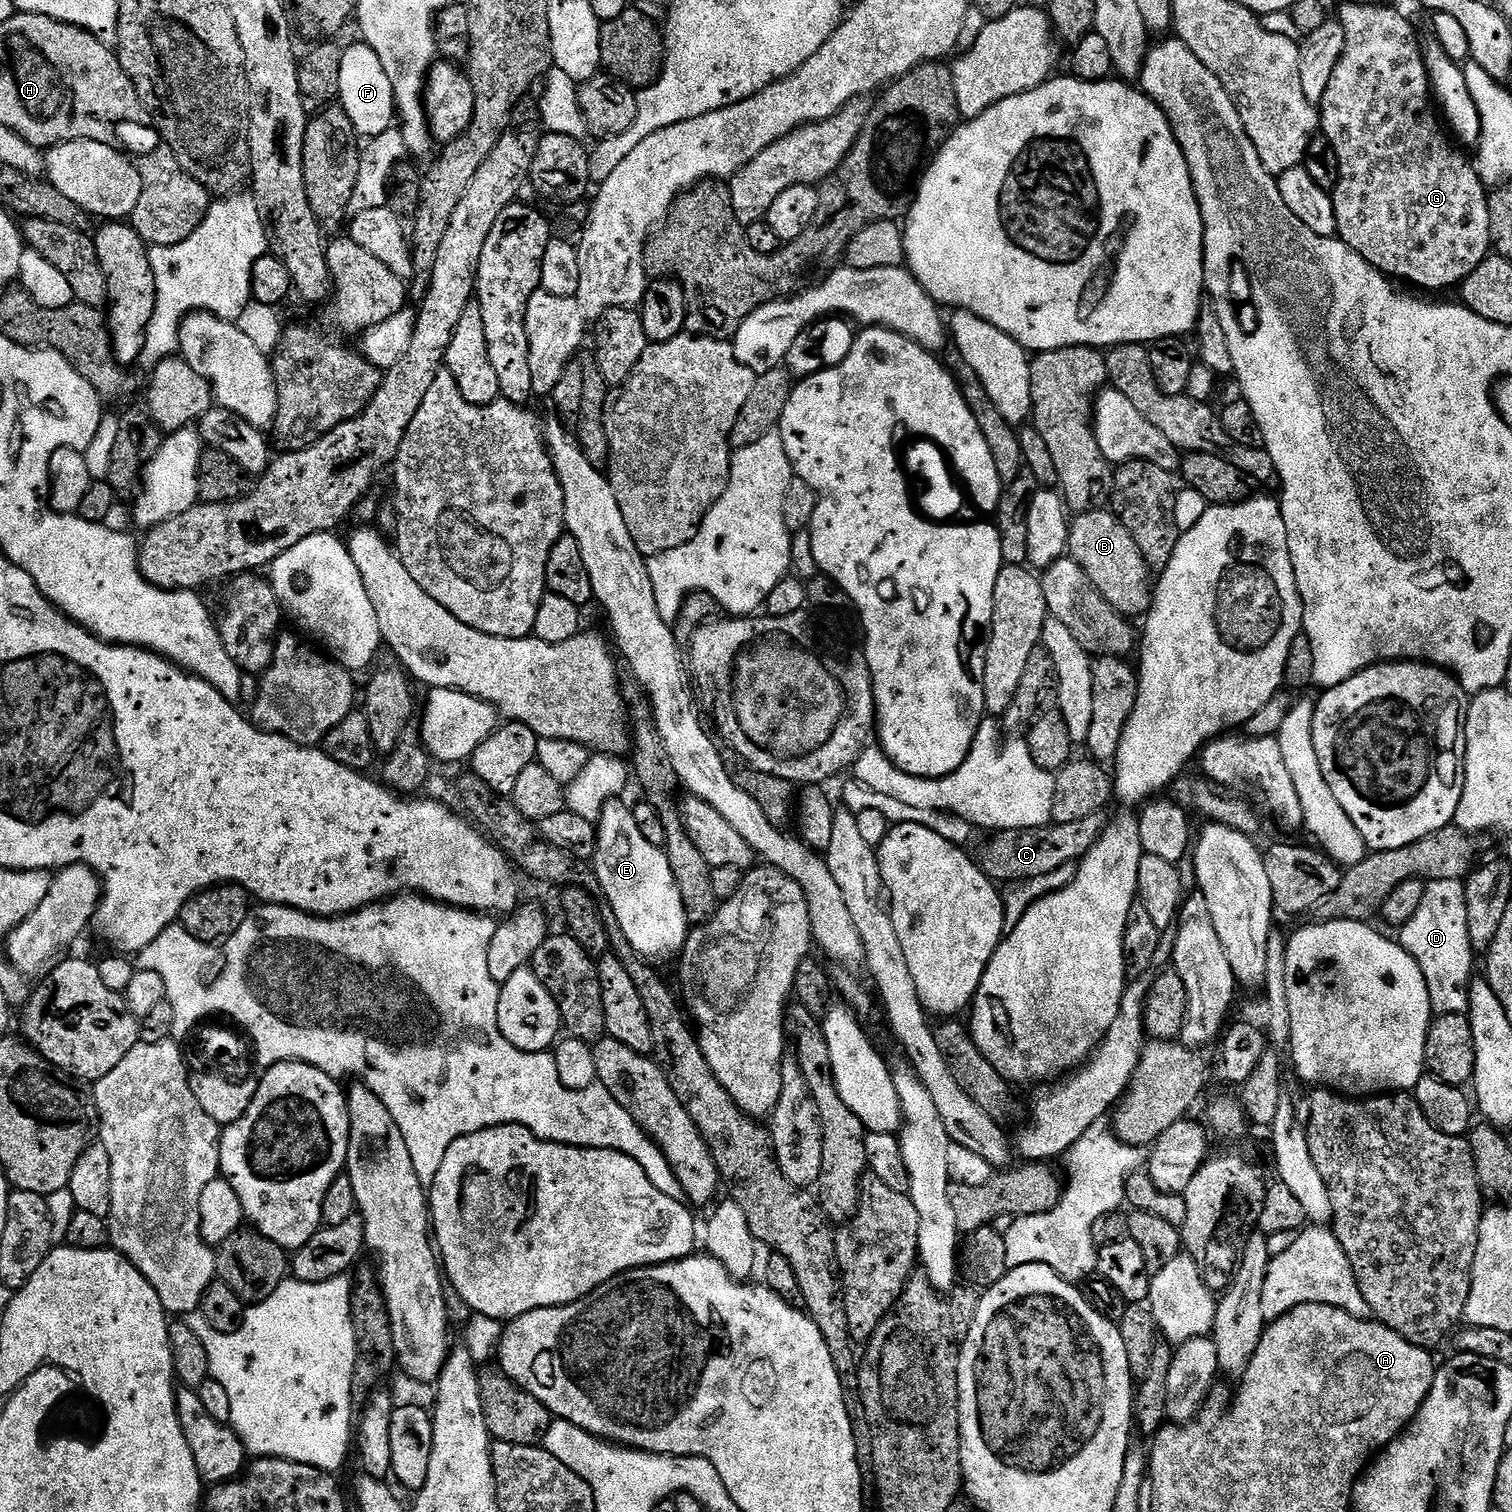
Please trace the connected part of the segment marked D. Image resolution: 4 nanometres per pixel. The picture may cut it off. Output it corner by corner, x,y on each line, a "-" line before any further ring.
1434,880
1425,887
1422,894
1422,906
1418,906
1418,914
1414,914
1414,918
1410,918
1410,922
1406,922
1404,928
1399,929
1398,943
1403,946
1406,951
1414,958
1414,962
1418,962
1418,966
1422,970
1422,978
1426,978
1426,990
1430,994
1430,1002
1432,1003
1432,1011
1436,1014
1464,1014
1468,1010
1468,987
1472,985
1474,973
1472,973
1472,959
1474,953
1470,946
1470,930
1468,929
1468,919
1466,918
1466,898
1464,897
1464,880

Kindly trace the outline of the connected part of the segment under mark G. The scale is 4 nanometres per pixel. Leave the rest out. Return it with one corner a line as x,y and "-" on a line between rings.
1341,3
1338,8
1338,23
1345,31
1345,49
1342,50
1342,58
1338,66
1334,66
1334,74
1330,74
1326,94
1322,94
1318,105
1319,131
1323,139
1330,141
1334,146
1334,154
1338,154
1338,166
1340,167
1338,186
1330,194
1332,209
1336,215
1336,236
1343,244
1350,246
1350,250
1366,258
1370,266
1374,266
1389,278
1395,278
1397,281
1398,279
1405,280
1406,283
1417,284
1420,288
1453,287
1452,289
1455,289
1463,284
1466,277
1487,258
1492,248
1486,185
1481,182
1480,176
1476,173
1470,156
1464,153
1467,151
1458,146
1457,141
1449,135
1438,115
1438,108
1432,95
1432,81
1428,79
1428,67
1424,65
1422,43
1420,44
1419,38
1416,37
1415,26
1398,9
1383,8
1380,4

